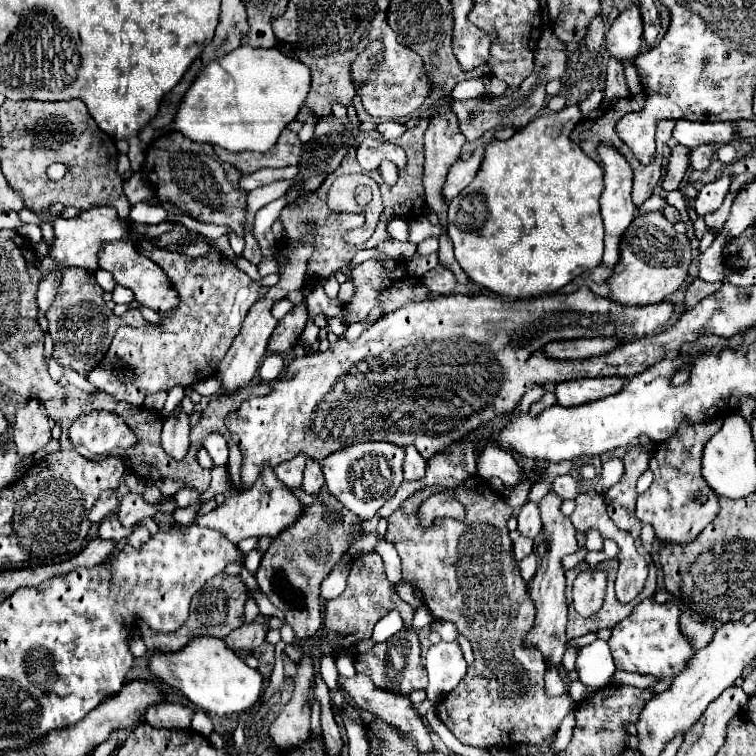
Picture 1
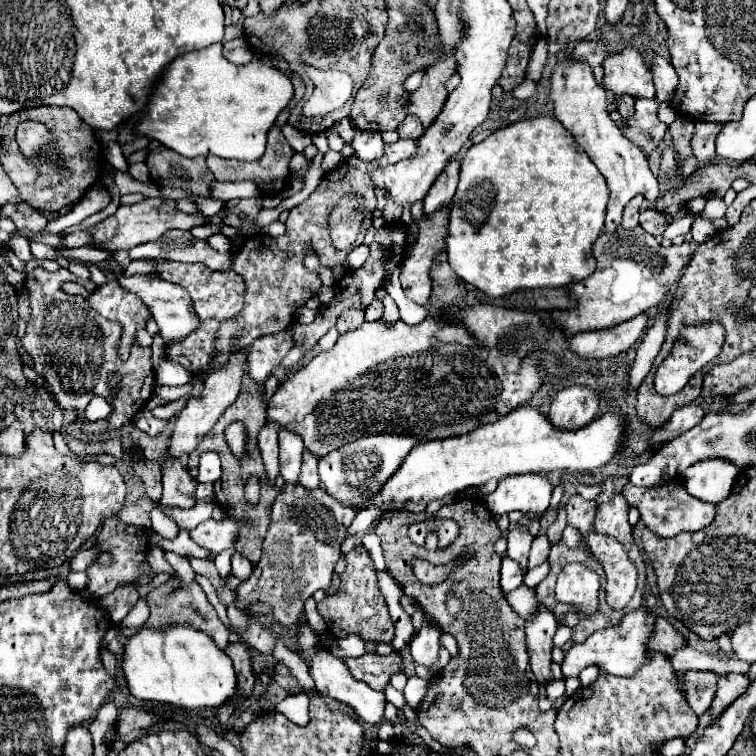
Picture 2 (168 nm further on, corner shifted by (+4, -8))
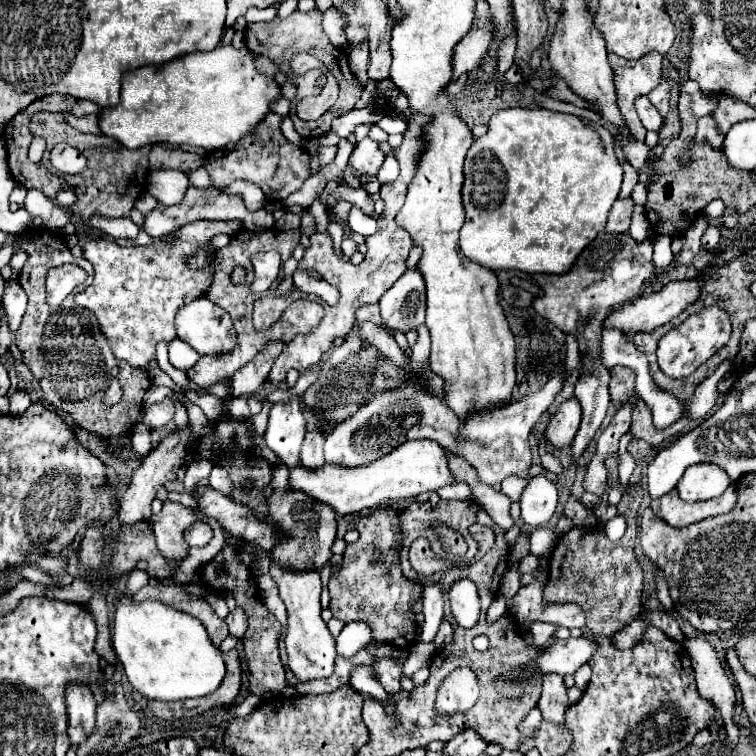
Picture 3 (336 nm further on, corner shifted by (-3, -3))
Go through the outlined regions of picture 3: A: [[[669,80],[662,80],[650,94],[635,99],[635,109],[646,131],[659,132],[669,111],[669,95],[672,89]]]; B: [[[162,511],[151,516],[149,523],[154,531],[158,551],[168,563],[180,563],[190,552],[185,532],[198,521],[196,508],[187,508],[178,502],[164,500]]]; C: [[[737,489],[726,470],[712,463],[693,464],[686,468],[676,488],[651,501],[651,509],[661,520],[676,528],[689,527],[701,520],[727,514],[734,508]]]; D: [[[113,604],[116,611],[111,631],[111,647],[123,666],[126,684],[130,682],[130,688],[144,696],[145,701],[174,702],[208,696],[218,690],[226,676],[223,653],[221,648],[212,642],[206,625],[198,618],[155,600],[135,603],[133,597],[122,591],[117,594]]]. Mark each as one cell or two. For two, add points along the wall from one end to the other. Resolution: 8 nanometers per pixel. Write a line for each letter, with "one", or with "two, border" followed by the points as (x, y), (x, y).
A: two, border (647, 95), (649, 101), (663, 120)
B: one
C: two, border (733, 486), (729, 486), (720, 495), (694, 502), (682, 499), (677, 494), (676, 487)
D: one

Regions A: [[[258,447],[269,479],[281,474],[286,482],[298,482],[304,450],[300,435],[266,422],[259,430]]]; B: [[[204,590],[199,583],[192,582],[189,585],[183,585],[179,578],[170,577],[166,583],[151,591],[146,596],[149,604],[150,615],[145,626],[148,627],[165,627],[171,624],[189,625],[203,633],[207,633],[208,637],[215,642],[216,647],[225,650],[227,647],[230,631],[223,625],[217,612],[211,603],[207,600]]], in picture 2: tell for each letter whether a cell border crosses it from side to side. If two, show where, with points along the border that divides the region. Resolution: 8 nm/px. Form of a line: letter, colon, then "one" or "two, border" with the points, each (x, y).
A: two, border (279, 427), (276, 435), (280, 473)
B: one

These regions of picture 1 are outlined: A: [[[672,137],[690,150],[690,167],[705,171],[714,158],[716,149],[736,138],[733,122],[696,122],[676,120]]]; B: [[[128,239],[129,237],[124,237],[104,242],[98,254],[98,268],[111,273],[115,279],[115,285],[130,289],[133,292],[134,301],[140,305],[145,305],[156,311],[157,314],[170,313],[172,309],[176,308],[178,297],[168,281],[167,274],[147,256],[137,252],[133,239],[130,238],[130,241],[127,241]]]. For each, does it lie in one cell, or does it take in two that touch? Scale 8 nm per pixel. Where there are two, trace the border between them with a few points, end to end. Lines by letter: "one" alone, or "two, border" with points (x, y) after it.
A: two, border (716, 148), (712, 144), (705, 143), (695, 146), (690, 150)
B: one

